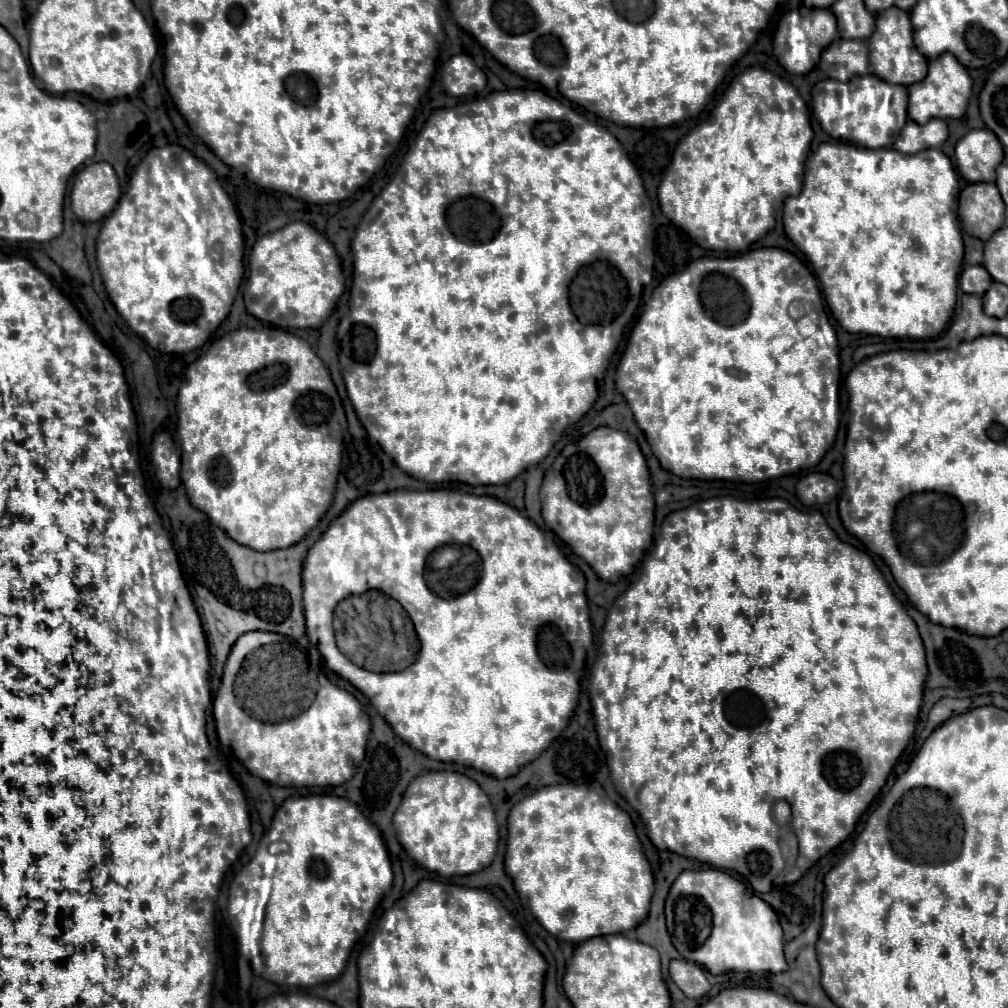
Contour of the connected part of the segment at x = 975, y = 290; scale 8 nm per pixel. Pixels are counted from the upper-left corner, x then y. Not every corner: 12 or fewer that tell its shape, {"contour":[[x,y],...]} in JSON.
{"contour":[[966,266],[960,288],[984,296],[992,284],[986,268]]}

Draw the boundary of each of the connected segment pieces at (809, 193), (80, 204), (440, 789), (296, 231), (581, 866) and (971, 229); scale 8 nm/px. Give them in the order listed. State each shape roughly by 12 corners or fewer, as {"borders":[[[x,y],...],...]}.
{"borders":[[[824,142],[784,230],[848,332],[954,314],[958,176]],[[108,162],[72,182],[72,210],[84,222],[108,216],[120,198]],[[464,774],[414,778],[394,816],[426,870],[492,864],[494,808]],[[292,222],[254,244],[244,304],[320,328],[343,292],[334,246]],[[598,782],[508,816],[506,872],[556,938],[646,920],[650,862]],[[968,184],[958,216],[966,234],[986,242],[1004,224],[996,184]]]}

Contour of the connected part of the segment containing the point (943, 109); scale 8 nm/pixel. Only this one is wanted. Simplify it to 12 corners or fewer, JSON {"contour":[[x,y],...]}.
{"contour":[[942,54],[910,88],[908,118],[960,118],[972,94],[966,68]]}

